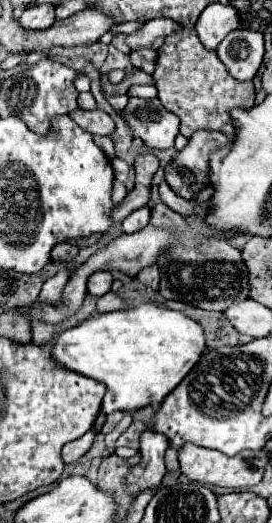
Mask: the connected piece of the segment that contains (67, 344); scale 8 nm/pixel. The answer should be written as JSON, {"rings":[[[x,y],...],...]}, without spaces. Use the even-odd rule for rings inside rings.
{"rings":[[[145,303],[123,311],[99,313],[79,323],[77,327],[67,329],[57,337],[53,345],[53,357],[63,367],[93,377],[97,381],[103,381],[107,385],[101,411],[109,415],[113,411],[135,411],[151,403],[161,403],[193,369],[193,365],[201,359],[201,353],[205,353],[205,349],[207,349],[205,333],[197,321],[179,311],[159,307],[155,303]]]}

